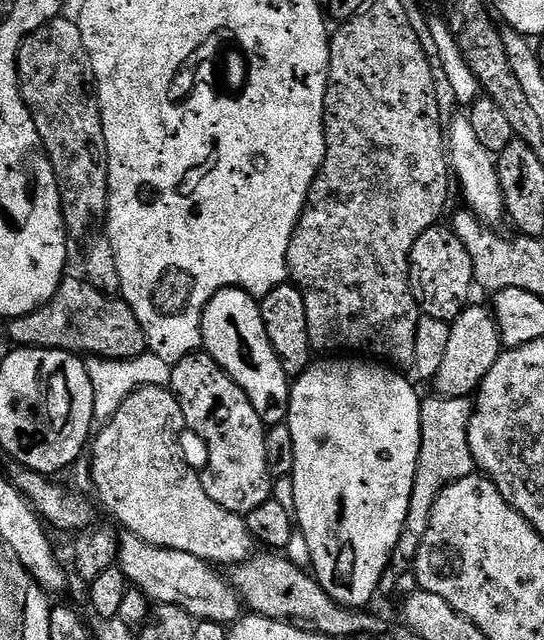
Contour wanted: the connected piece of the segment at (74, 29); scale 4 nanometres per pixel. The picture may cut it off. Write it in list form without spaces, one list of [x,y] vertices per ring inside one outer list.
[[[59,18],[25,38],[16,59],[20,71],[20,93],[25,106],[34,118],[40,144],[48,156],[50,166],[60,187],[60,201],[64,207],[64,226],[69,233],[88,232],[108,210],[108,151],[106,134],[102,130],[100,103],[96,97],[96,79],[82,42],[82,30],[75,19]]]

